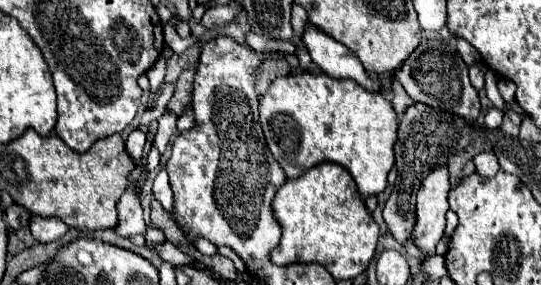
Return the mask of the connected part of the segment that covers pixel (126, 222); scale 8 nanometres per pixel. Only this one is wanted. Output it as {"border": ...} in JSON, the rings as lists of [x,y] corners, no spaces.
{"border":[[[136,167],[134,173],[130,175],[130,187],[122,195],[122,201],[118,203],[120,223],[118,223],[118,229],[114,229],[114,231],[122,237],[130,237],[130,235],[136,235],[136,233],[146,233],[146,221],[142,217],[140,199],[138,199],[138,193],[134,191],[136,179],[142,177],[142,175],[144,175],[144,171],[140,167]]]}

